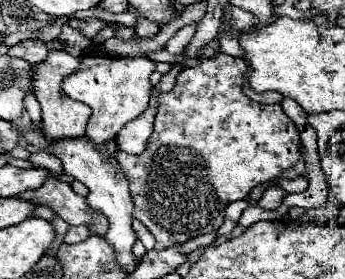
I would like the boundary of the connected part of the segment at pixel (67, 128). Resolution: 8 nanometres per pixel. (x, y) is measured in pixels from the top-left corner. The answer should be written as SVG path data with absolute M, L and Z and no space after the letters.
M49 52L49 56L45 58L45 62L37 64L31 70L31 82L33 82L33 92L41 104L43 110L43 132L49 138L79 138L85 134L85 126L87 120L91 116L91 108L87 104L81 104L77 100L71 100L63 90L61 90L61 82L63 78L71 76L77 68L81 66L81 58L75 58L67 52Z

